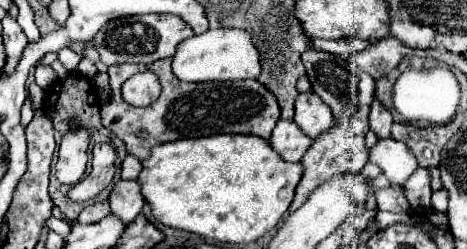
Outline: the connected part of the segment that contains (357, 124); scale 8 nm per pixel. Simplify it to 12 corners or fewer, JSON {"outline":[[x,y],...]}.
{"outline":[[309,48],[301,56],[335,128],[303,156],[288,213],[339,172],[367,162],[375,80]]}

